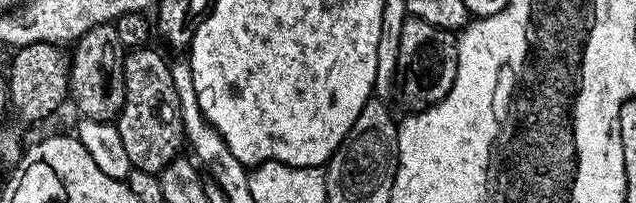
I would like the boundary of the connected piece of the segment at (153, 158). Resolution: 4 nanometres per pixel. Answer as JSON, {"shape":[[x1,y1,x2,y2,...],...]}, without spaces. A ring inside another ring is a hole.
{"shape":[[150,45,137,46,128,49,123,55,123,79,127,95,117,125,132,167,158,176,174,158,184,153,185,139,179,97,168,59,163,59,151,49]]}

